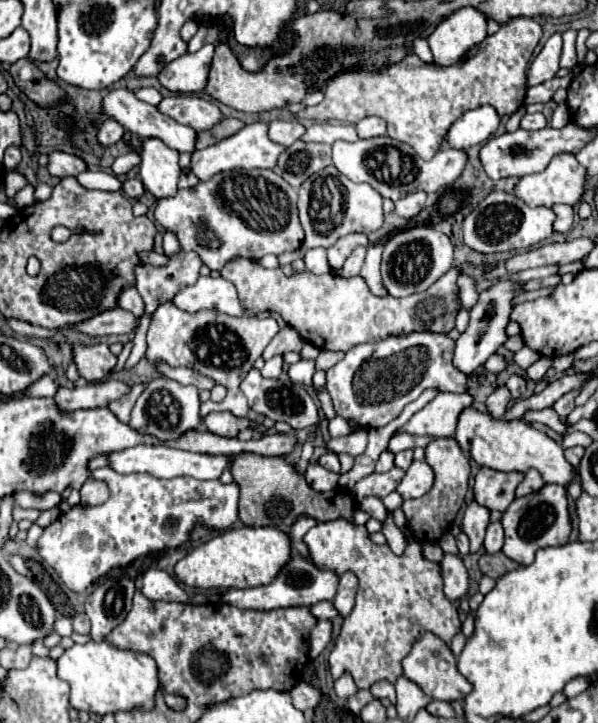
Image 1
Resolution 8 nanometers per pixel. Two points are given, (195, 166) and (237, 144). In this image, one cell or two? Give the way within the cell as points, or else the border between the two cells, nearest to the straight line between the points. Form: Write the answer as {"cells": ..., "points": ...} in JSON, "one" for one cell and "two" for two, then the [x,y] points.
{"cells":"one","points":[[218,159]]}

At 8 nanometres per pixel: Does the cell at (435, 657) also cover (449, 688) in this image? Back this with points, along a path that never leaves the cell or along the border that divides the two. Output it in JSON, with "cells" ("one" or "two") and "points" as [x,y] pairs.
{"cells":"one","points":[[435,672],[451,683]]}

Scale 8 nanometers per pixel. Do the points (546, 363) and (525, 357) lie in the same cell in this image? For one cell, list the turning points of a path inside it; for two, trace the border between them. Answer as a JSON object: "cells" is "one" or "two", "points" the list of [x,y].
{"cells":"two","points":[[525,370],[528,369],[528,367],[530,367],[532,364],[536,363],[536,361],[538,361],[541,356]]}

